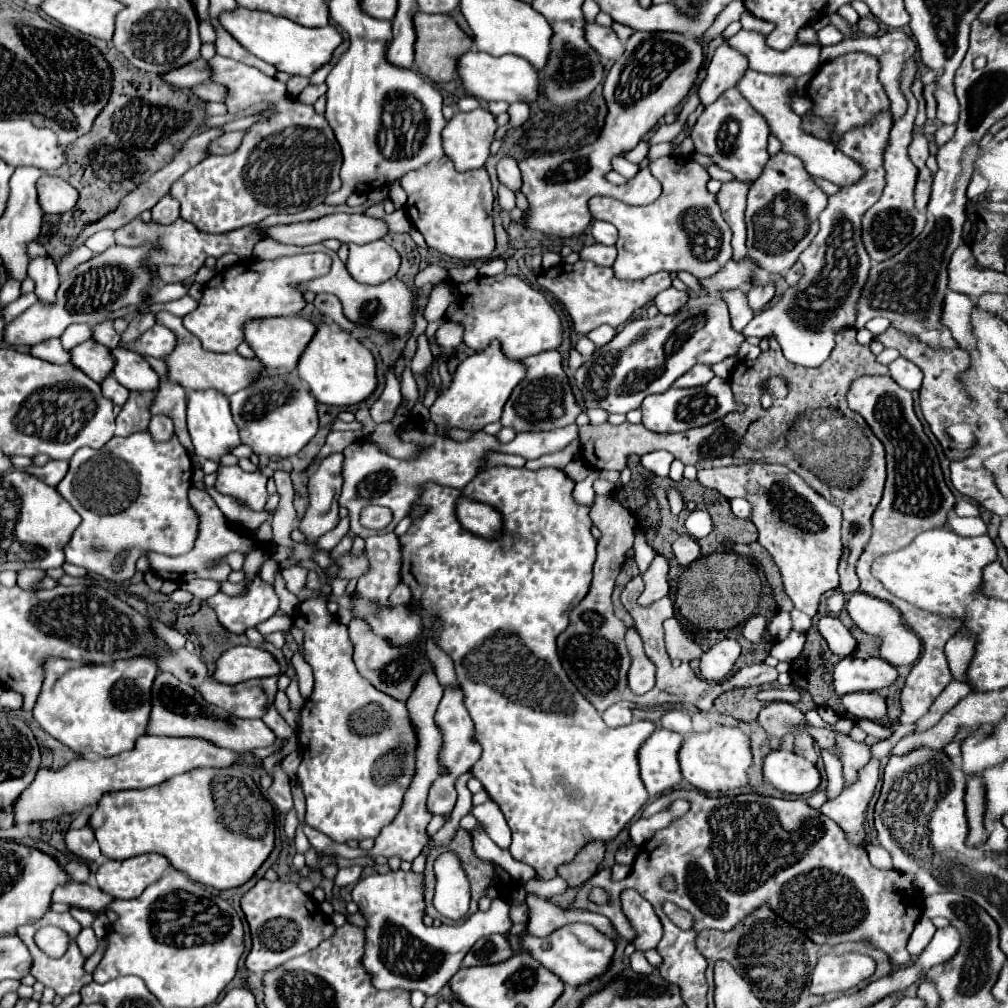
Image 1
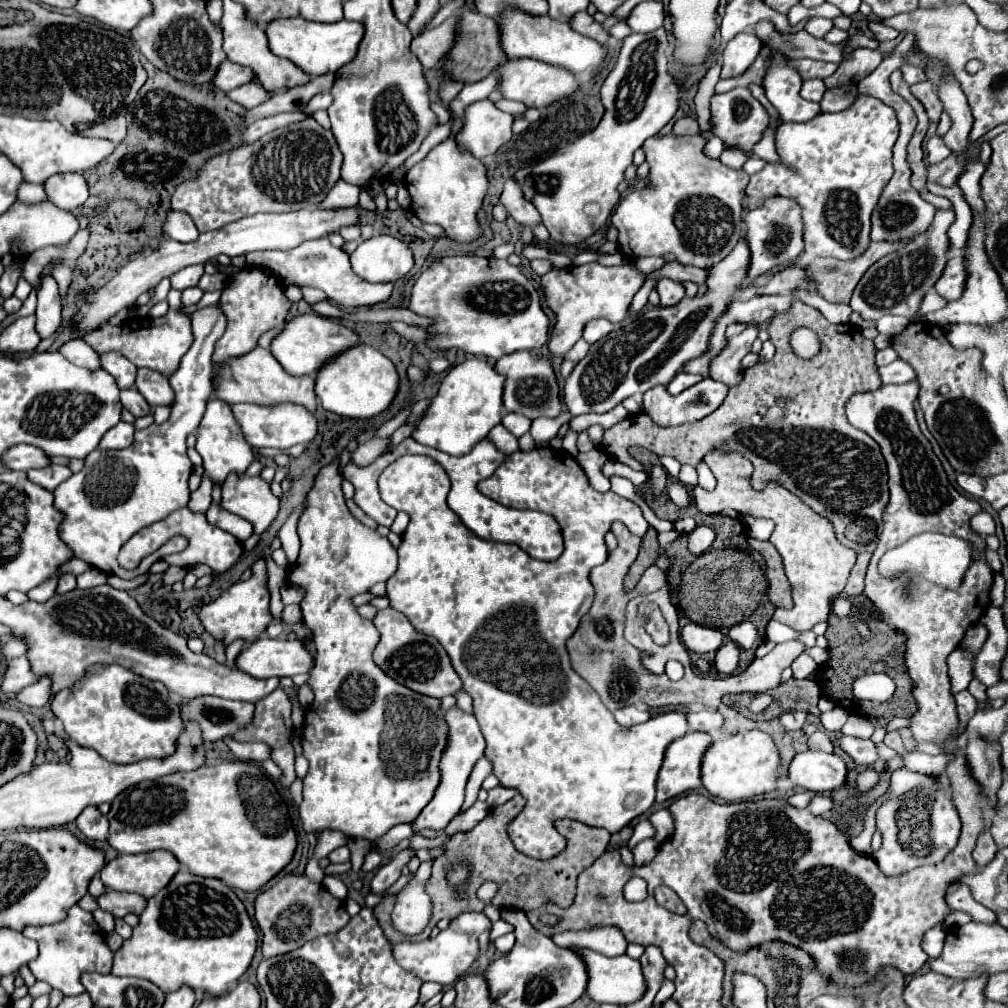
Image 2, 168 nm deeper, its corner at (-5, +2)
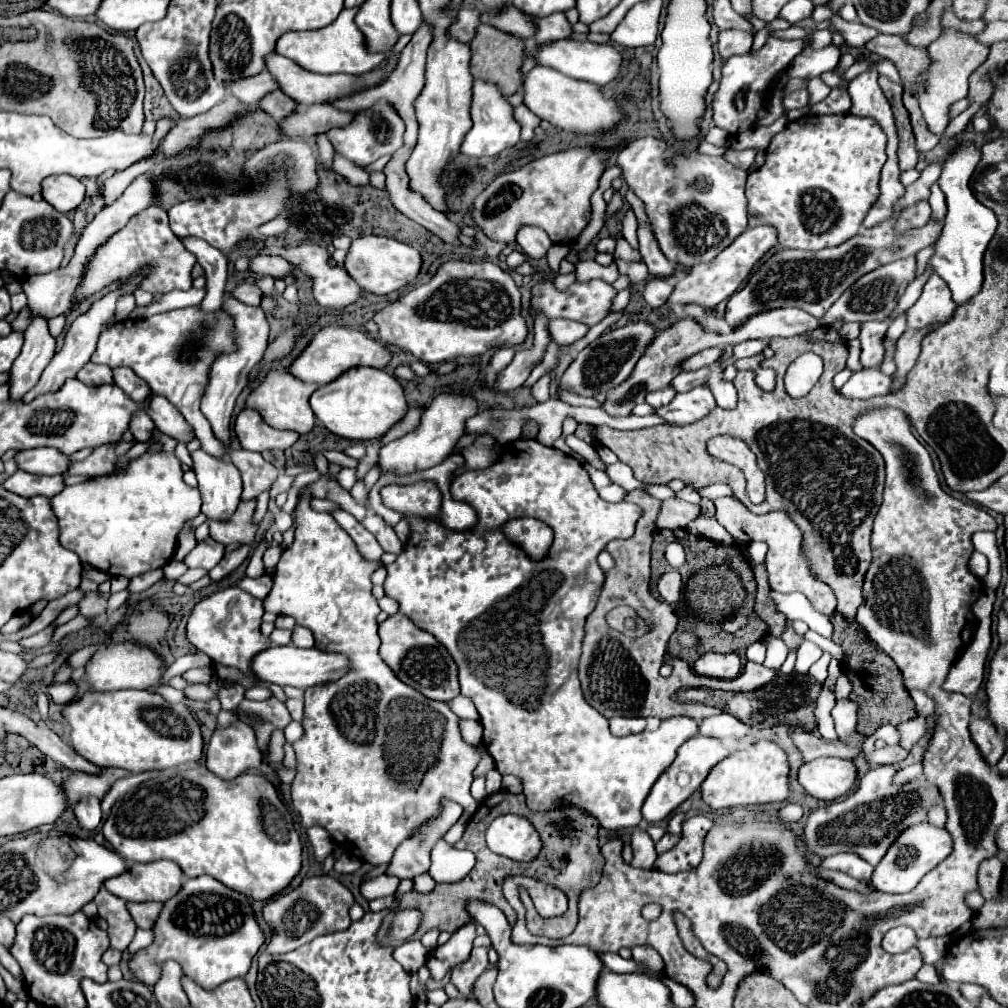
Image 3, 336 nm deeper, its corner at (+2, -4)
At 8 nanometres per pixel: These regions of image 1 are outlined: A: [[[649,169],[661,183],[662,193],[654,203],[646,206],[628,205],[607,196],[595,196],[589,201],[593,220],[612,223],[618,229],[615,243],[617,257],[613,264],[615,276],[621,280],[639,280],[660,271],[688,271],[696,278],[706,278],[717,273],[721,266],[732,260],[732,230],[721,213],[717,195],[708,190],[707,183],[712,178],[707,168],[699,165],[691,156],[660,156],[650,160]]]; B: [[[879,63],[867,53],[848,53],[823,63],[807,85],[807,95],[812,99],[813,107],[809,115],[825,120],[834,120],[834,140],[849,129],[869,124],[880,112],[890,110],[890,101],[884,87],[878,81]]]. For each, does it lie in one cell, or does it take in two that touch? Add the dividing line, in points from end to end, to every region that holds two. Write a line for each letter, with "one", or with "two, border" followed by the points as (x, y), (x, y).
A: one
B: one

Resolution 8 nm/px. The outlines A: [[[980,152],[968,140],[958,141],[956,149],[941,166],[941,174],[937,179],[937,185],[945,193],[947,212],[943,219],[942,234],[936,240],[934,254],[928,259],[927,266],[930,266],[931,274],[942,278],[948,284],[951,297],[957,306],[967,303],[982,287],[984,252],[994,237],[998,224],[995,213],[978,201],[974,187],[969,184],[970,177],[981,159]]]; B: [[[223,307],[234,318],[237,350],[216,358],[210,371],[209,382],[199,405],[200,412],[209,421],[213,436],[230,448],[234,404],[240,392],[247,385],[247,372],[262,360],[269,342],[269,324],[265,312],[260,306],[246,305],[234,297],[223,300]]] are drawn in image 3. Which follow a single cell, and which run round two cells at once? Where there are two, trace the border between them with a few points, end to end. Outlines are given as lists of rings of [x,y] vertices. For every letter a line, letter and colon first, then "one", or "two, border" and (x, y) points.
A: one
B: one

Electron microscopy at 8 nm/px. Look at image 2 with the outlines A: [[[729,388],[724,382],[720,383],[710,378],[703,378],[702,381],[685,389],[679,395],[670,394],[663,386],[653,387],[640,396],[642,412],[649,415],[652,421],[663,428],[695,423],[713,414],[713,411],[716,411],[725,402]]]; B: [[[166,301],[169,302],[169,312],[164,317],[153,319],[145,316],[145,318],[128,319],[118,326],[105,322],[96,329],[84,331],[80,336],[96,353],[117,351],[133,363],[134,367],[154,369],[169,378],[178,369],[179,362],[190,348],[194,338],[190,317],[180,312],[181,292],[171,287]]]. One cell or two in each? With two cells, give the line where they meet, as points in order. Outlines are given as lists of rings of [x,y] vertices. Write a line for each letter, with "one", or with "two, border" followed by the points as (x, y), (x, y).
A: one
B: one

